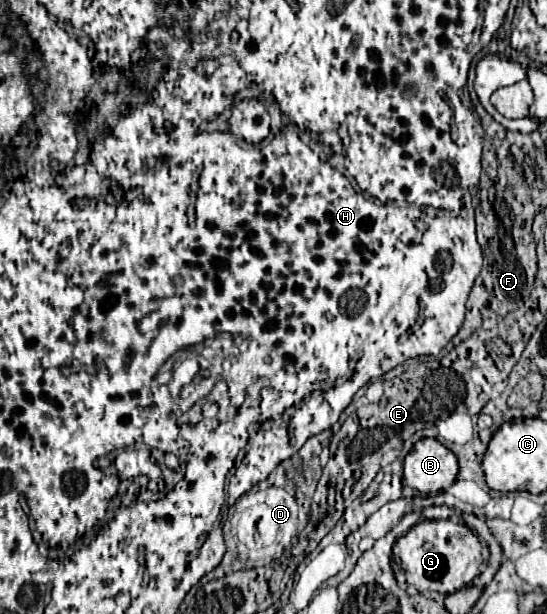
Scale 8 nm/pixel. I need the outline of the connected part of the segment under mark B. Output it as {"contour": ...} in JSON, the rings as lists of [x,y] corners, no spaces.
{"contour":[[[435,438],[419,440],[403,462],[405,484],[421,496],[437,494],[447,490],[457,474],[457,456]]]}

